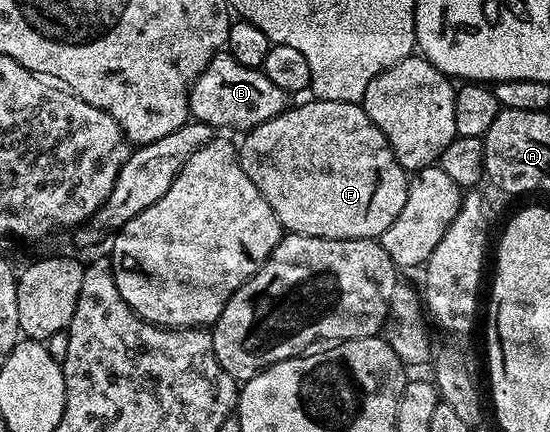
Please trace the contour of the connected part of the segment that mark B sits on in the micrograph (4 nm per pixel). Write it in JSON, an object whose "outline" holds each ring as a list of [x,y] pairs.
{"outline":[[[220,53],[209,61],[209,65],[195,79],[191,87],[189,105],[191,119],[196,123],[207,123],[213,129],[228,127],[231,131],[246,133],[257,125],[269,121],[286,111],[289,93],[277,89],[269,77],[265,77],[258,67],[246,67],[226,53]]]}

